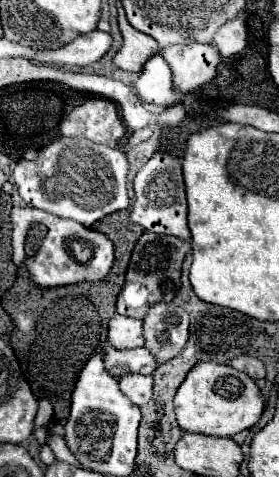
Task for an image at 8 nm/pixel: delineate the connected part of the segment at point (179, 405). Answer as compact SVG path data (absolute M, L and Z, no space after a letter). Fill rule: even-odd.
M203 361L197 363L175 395L177 423L187 433L203 433L213 437L233 437L253 427L263 415L263 397L255 381L233 369L231 365Z

